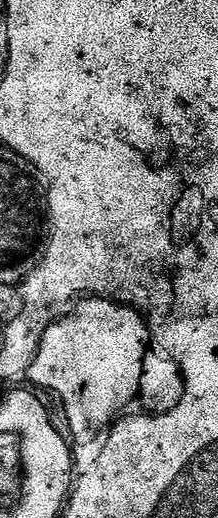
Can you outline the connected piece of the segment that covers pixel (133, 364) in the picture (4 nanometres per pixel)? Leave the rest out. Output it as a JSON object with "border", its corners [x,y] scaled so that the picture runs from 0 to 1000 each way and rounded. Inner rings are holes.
{"border":[[[385,583],[367,587],[339,614],[248,629],[183,653],[165,697],[138,707],[151,743],[183,743],[294,778],[289,795],[312,824],[362,847],[413,846],[445,822],[472,820],[523,799],[528,772],[592,768],[633,737],[638,697],[651,676],[661,625],[596,606],[596,598],[541,598],[541,591],[486,591],[486,583]]]}

